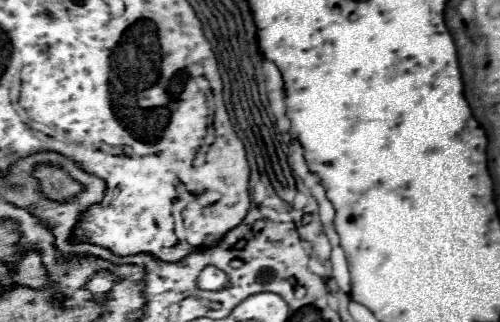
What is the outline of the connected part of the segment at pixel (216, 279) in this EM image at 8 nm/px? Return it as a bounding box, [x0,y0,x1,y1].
[201,266,227,291]

